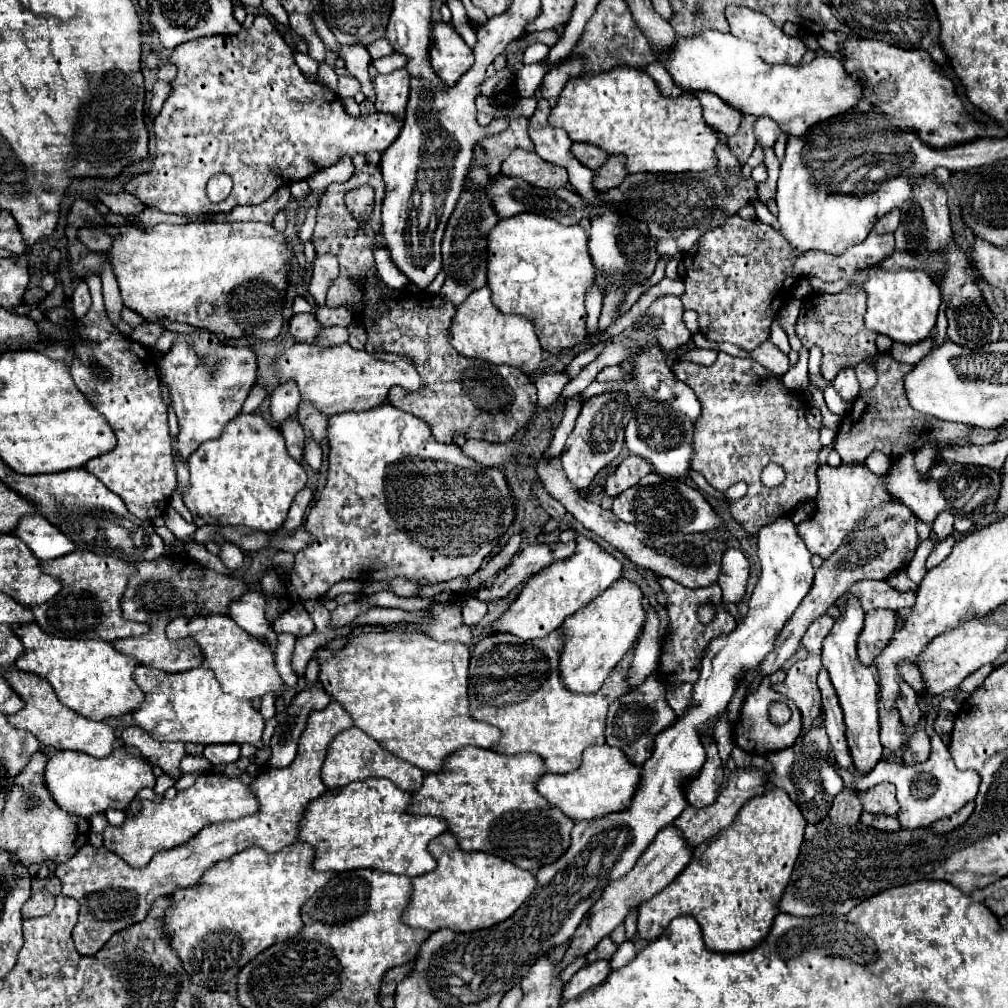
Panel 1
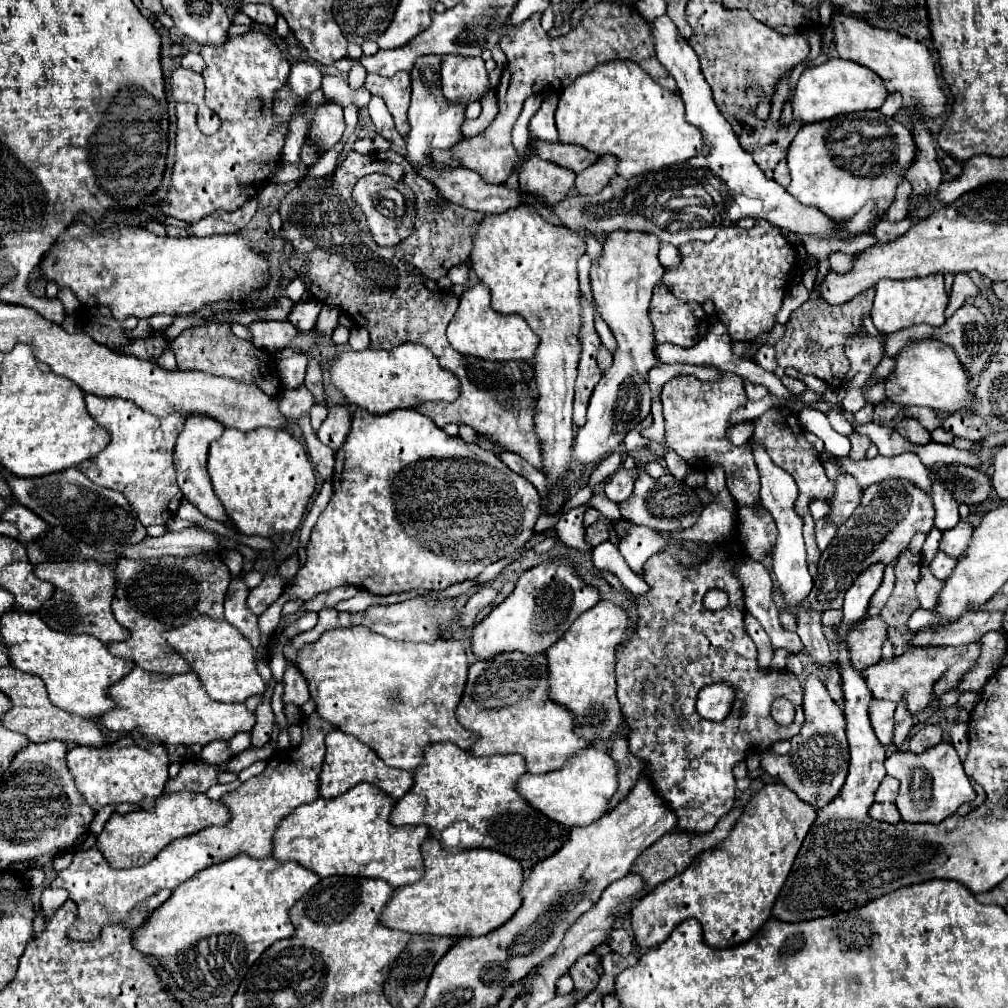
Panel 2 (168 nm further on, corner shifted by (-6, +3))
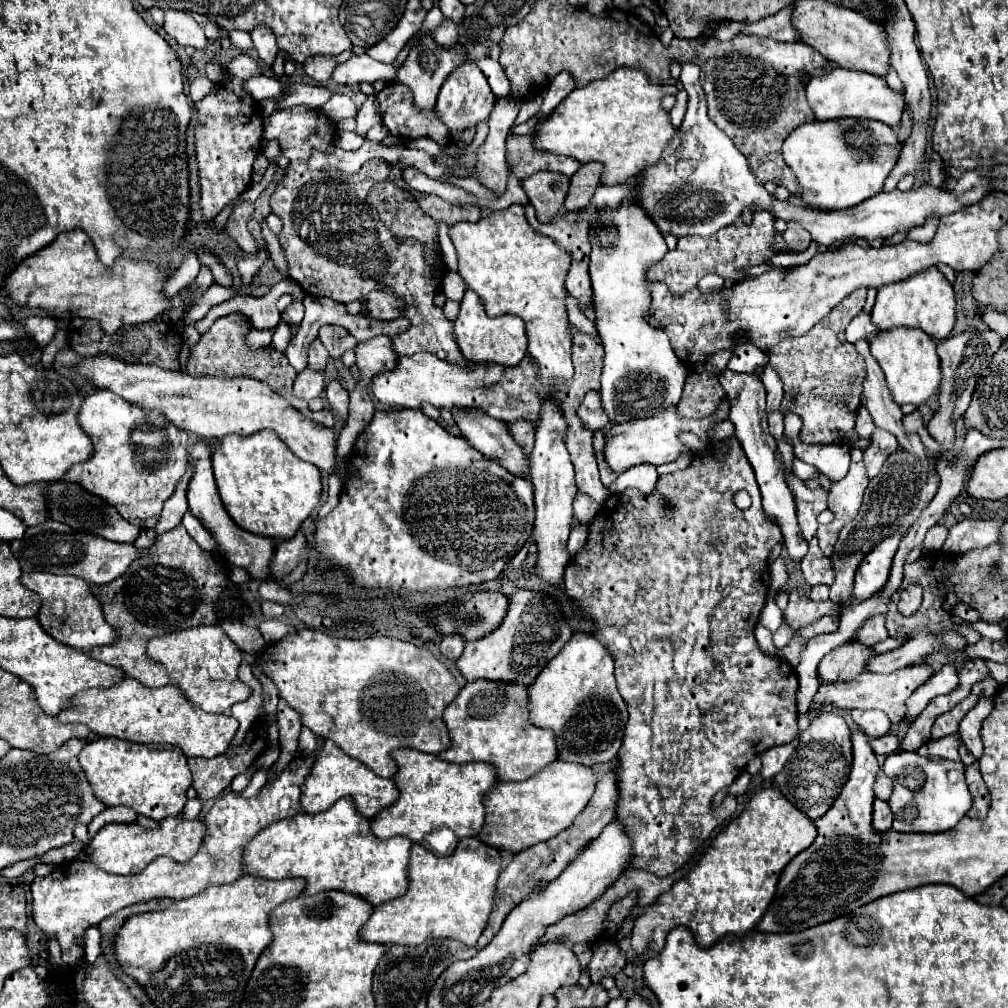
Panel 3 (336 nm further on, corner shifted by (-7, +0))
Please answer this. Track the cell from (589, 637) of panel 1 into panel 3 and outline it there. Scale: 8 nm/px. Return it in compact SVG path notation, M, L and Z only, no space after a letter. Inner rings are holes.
M574 633L558 657L542 669L528 687L528 711L532 725L554 731L560 761L594 767L616 757L622 745L628 711L616 689L614 661L610 653L598 645L594 635Z

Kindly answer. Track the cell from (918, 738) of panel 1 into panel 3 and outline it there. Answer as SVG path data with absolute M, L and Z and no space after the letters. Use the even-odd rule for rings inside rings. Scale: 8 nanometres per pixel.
M968 695L966 699L962 699L954 709L946 711L944 715L940 715L934 723L934 729L932 729L932 739L940 739L940 737L946 737L946 735L952 735L952 733L958 733L958 725L962 721L962 717L978 703L978 697L976 695Z

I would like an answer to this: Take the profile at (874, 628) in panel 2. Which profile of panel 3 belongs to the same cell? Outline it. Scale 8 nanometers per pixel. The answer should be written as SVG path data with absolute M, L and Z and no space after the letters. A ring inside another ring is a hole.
M860 643L840 645L838 649L830 651L818 665L818 675L826 683L834 681L852 681L864 671L866 661L872 657L870 647Z

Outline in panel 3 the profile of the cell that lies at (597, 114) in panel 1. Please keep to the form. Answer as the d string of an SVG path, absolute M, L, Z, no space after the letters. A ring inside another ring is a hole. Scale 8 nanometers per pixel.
M622 67L606 79L574 89L550 115L536 125L534 149L554 155L570 155L580 163L600 161L604 165L602 185L618 185L636 177L646 165L660 161L664 147L676 135L668 113L662 109L664 93L676 95L676 87L652 85L642 71Z

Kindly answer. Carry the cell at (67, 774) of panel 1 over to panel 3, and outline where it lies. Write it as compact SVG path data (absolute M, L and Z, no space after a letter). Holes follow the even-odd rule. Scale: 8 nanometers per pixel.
M96 739L82 749L80 765L84 767L98 801L106 807L132 807L138 815L146 815L154 821L180 815L186 803L186 791L192 785L186 755L174 745L140 745L122 739Z

